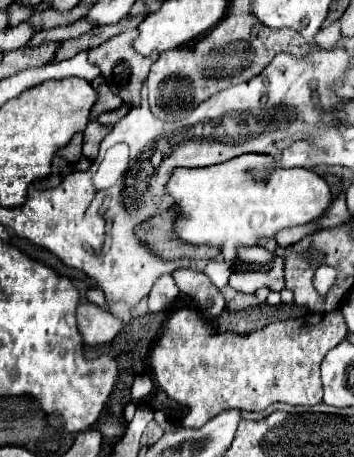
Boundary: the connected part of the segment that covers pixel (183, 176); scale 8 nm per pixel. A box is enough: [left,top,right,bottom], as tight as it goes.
[165,153,331,261]

